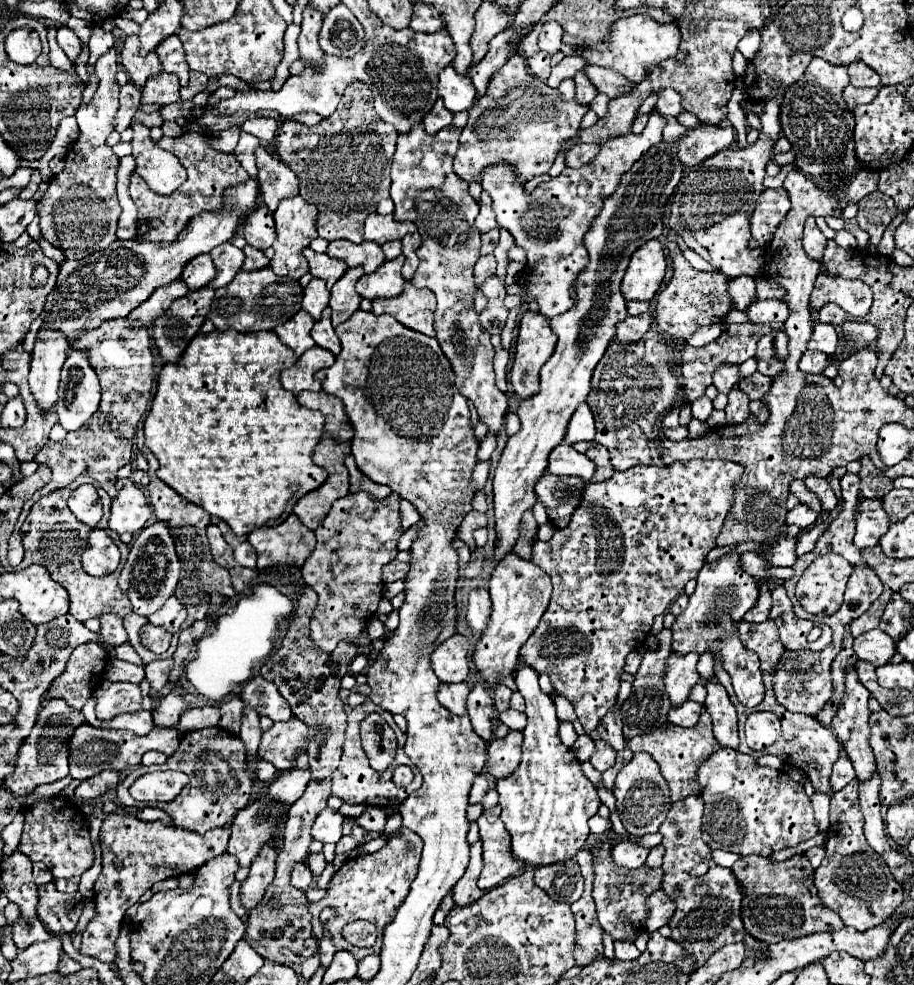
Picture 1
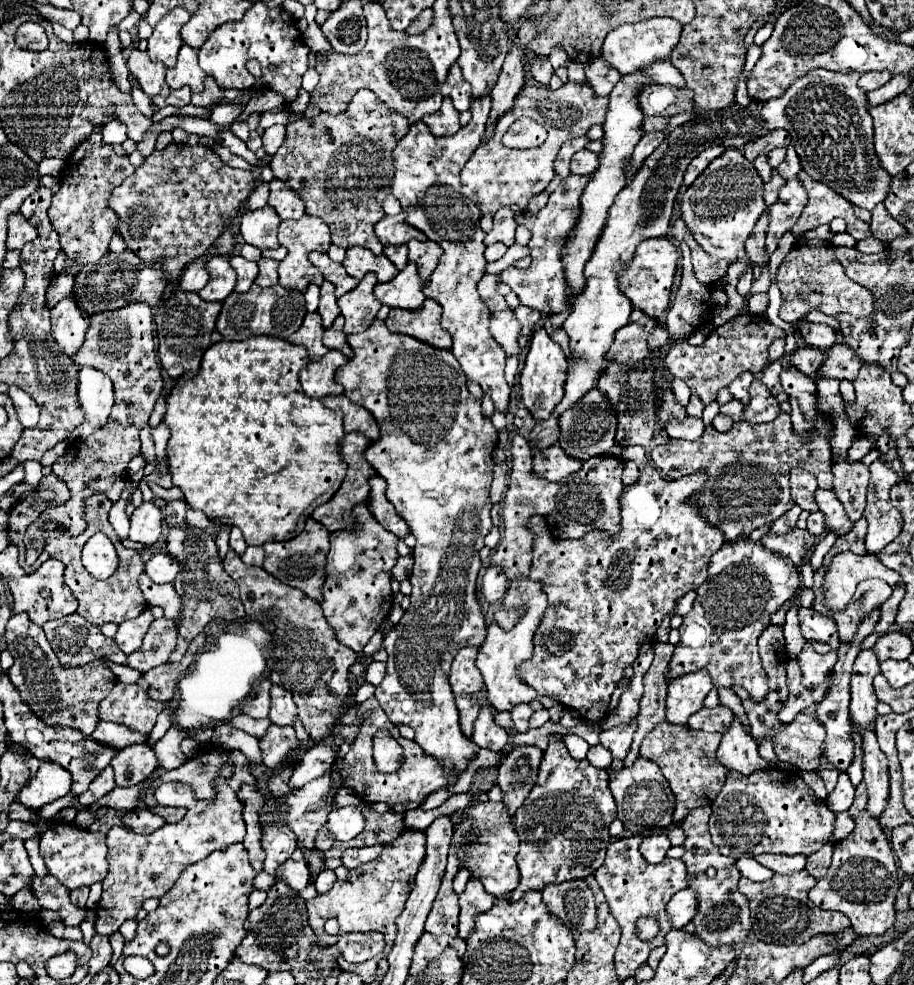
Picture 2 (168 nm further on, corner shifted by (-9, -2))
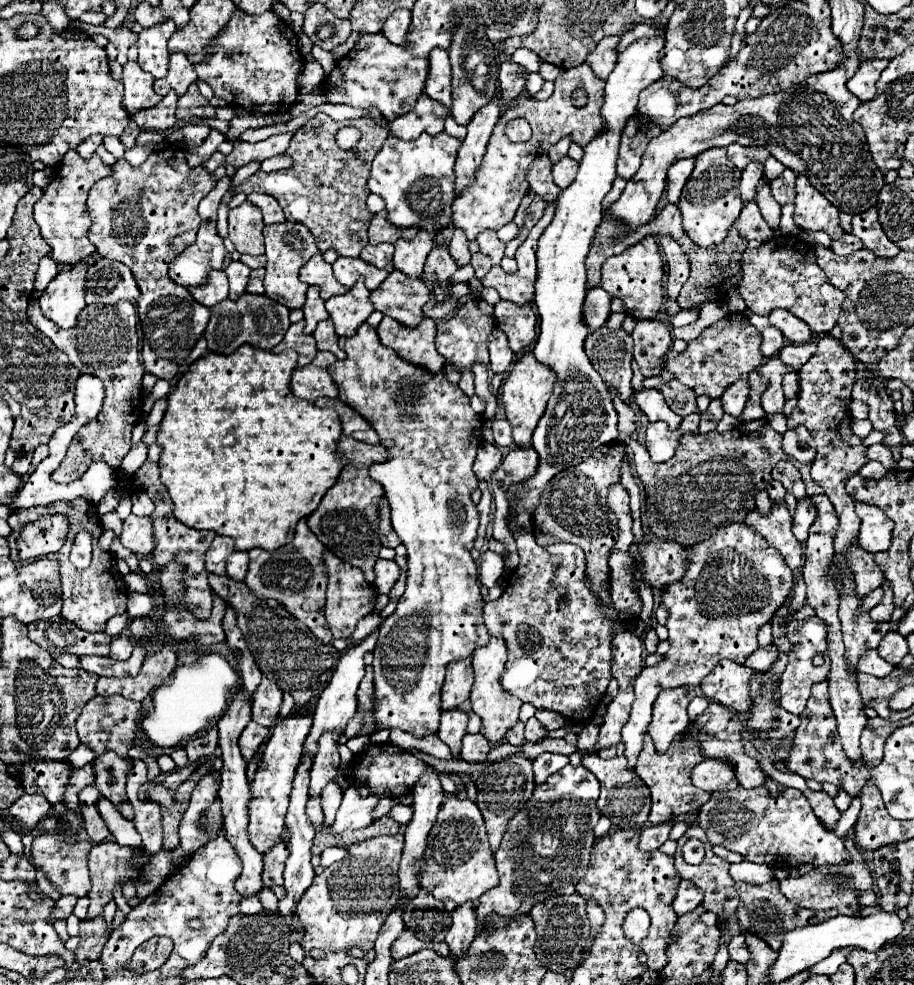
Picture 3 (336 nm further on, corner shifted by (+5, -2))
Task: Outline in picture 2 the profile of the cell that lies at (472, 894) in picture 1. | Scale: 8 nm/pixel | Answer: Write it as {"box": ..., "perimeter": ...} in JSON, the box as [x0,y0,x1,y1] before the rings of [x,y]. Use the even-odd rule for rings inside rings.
{"box":[460,878,494,938],"perimeter":[[[470,878],[466,890],[460,894],[460,938],[466,938],[474,928],[474,916],[486,912],[494,904],[494,896],[490,896],[480,880]]]}

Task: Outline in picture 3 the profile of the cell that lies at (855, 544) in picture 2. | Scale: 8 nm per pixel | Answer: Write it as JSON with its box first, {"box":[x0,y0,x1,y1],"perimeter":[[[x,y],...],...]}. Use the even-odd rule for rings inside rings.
{"box":[848,546,884,596],"perimeter":[[[852,546],[848,550],[848,562],[852,566],[852,572],[856,576],[856,592],[858,596],[868,596],[874,588],[882,586],[884,574],[880,572],[880,566],[874,560],[874,554]]]}

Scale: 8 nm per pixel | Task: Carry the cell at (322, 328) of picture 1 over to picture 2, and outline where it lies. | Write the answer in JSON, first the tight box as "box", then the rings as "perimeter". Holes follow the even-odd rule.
{"box":[324,316,354,358],"perimeter":[[[338,316],[334,320],[334,324],[324,332],[324,346],[332,348],[332,350],[340,350],[346,358],[352,358],[354,352],[346,342],[346,334],[344,334],[342,326],[344,326],[344,316]]]}

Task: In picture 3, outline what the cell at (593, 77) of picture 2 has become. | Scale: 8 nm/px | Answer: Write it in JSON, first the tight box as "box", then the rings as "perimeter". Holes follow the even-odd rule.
{"box":[586,36,620,80],"perimeter":[[[606,36],[604,40],[600,40],[596,50],[586,60],[586,64],[590,64],[594,74],[600,76],[602,80],[608,78],[608,74],[612,72],[616,64],[616,44],[618,42],[620,42],[620,36]]]}

